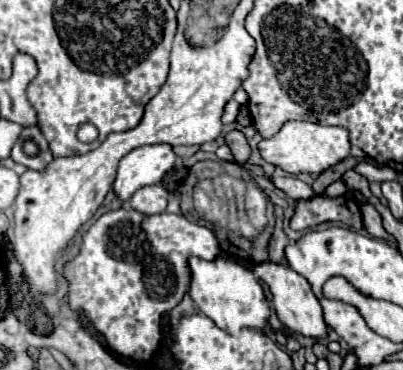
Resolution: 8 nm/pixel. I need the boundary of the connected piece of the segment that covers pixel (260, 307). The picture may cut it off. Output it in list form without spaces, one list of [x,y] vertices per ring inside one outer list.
[[[190,258],[192,284],[190,296],[196,302],[198,310],[204,312],[218,328],[228,334],[238,334],[242,328],[262,330],[270,318],[270,304],[266,302],[264,290],[258,284],[256,276],[238,264],[236,260],[216,258],[214,262],[206,262],[200,258]]]

